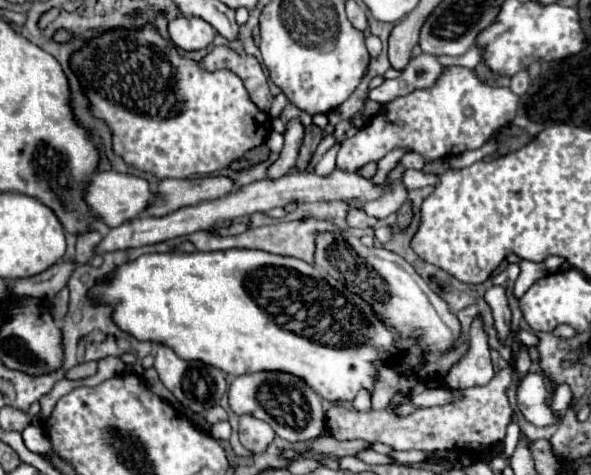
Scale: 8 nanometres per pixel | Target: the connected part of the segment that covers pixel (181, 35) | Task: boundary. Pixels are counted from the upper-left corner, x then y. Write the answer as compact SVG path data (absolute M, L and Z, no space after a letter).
M183 16L169 20L171 42L181 50L203 50L213 42L215 30L201 18Z

